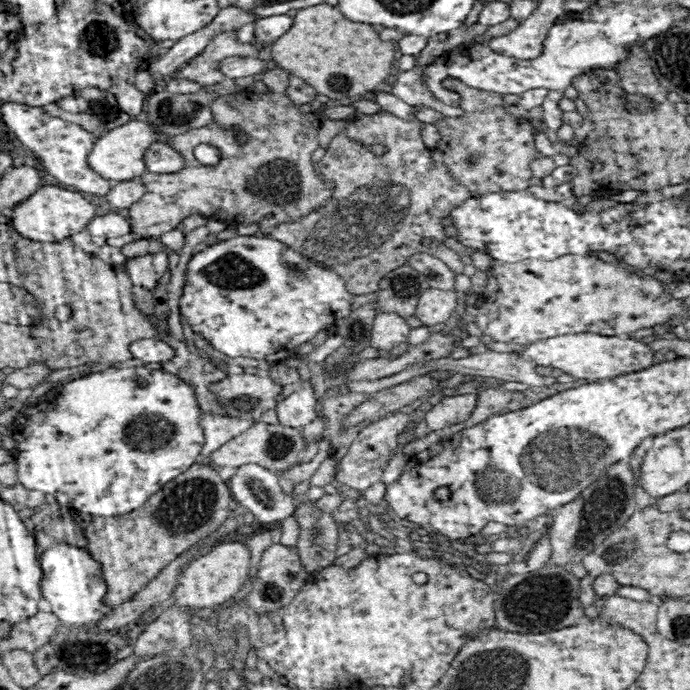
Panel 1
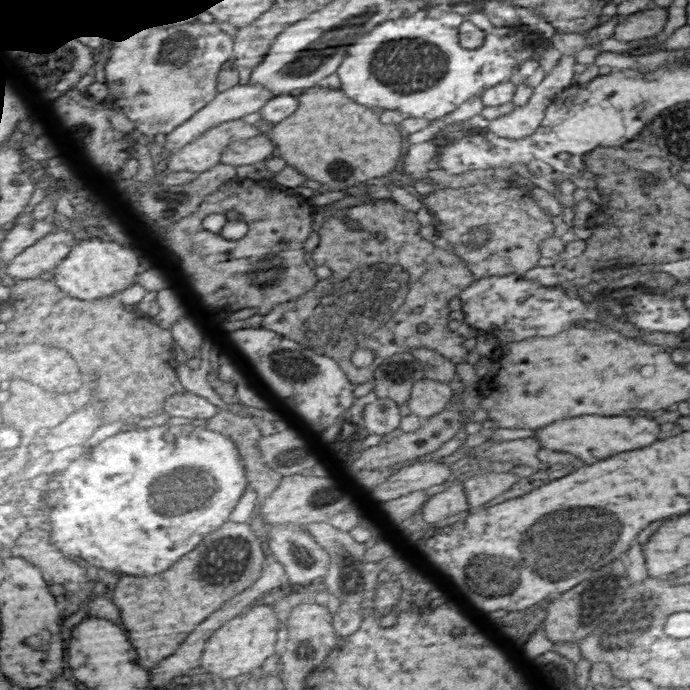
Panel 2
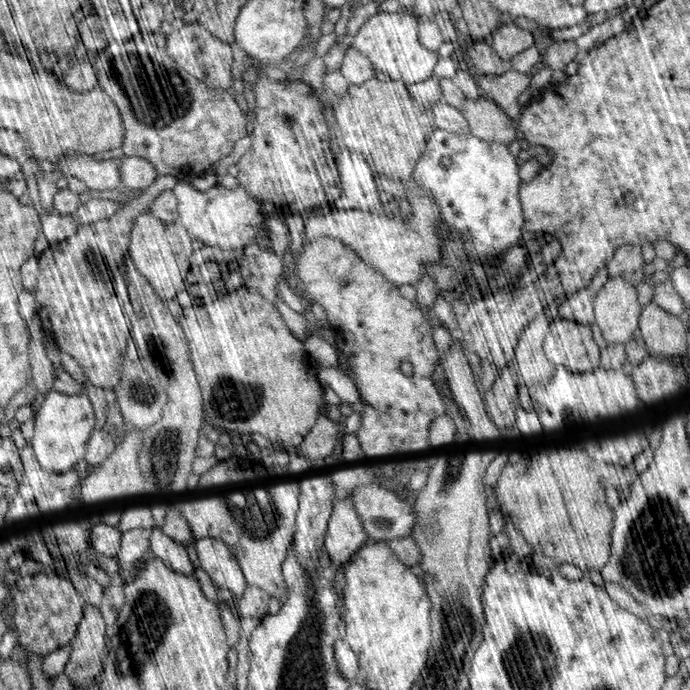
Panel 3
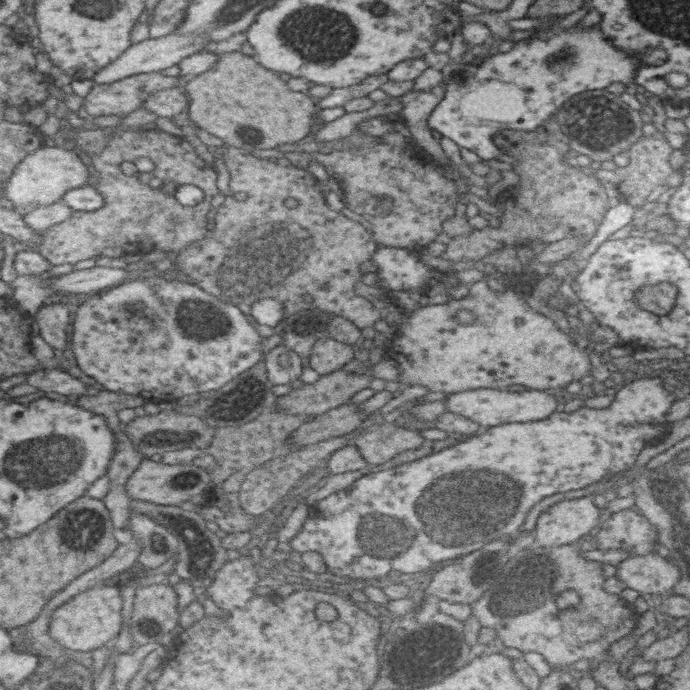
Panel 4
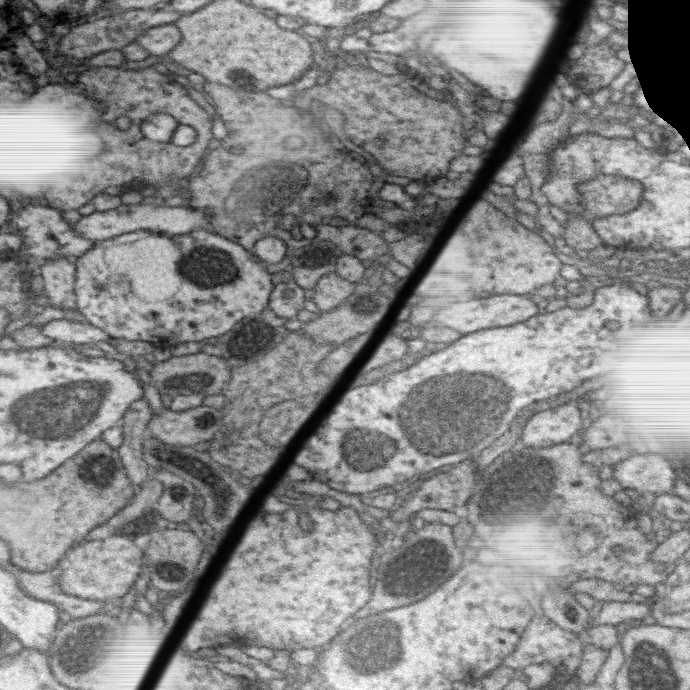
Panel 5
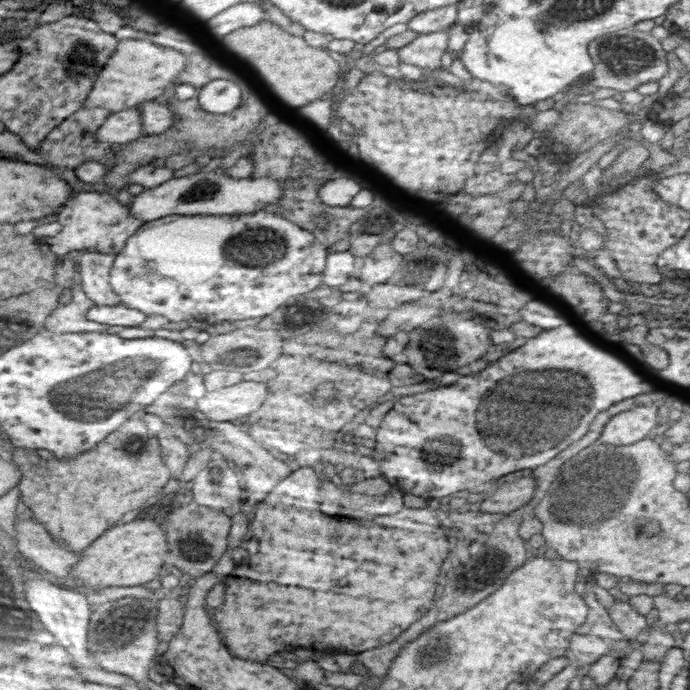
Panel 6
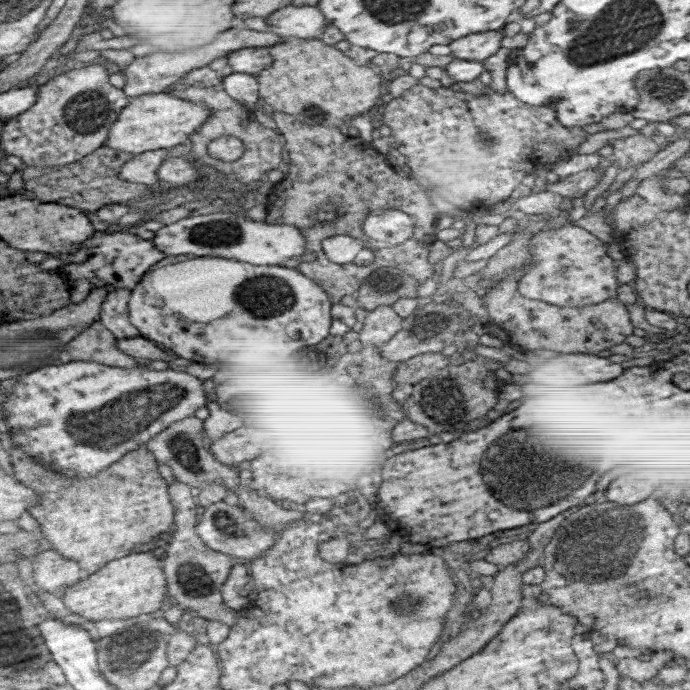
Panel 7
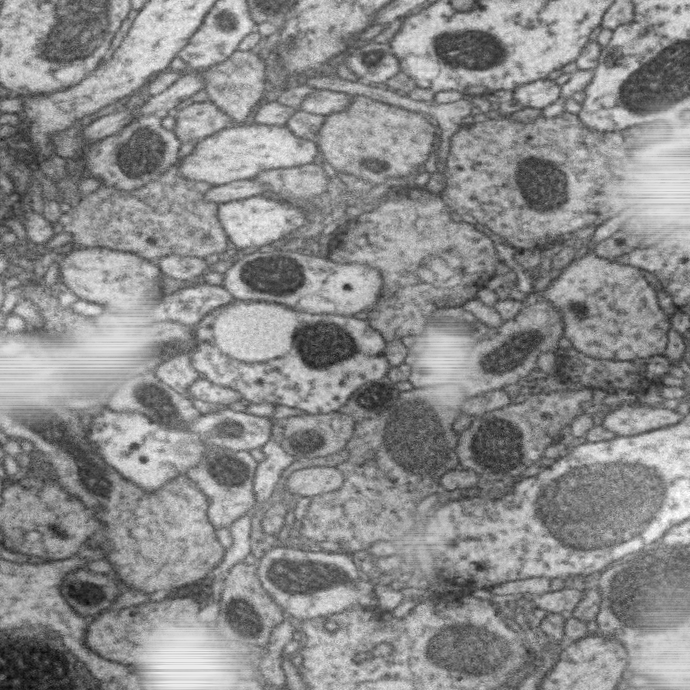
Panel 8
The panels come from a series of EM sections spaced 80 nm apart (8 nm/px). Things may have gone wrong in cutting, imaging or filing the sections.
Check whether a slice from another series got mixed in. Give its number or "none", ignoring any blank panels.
3

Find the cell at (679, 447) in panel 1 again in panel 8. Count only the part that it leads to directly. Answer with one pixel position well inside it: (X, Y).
(689, 532)

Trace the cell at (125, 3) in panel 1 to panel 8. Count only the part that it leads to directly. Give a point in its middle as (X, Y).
(229, 21)

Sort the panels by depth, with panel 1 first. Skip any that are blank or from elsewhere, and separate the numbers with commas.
1, 2, 4, 5, 6, 7, 8

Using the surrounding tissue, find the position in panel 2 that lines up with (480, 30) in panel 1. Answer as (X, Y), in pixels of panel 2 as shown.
(482, 108)

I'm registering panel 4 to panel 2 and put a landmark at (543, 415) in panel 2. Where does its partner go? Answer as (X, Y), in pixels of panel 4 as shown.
(439, 383)

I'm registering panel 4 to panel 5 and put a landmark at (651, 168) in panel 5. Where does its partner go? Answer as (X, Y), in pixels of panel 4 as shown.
(685, 270)

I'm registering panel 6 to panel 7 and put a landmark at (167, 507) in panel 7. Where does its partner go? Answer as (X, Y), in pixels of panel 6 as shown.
(163, 471)

